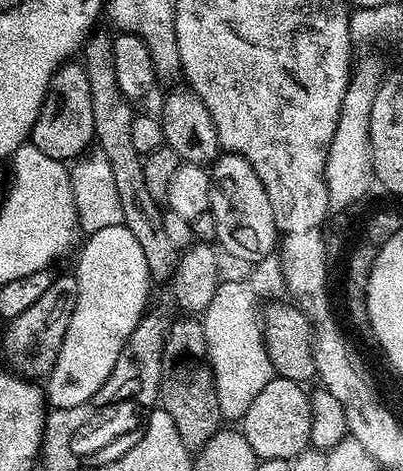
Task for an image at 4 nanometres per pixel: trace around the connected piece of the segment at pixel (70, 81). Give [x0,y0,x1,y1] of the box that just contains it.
[30,63,94,163]

